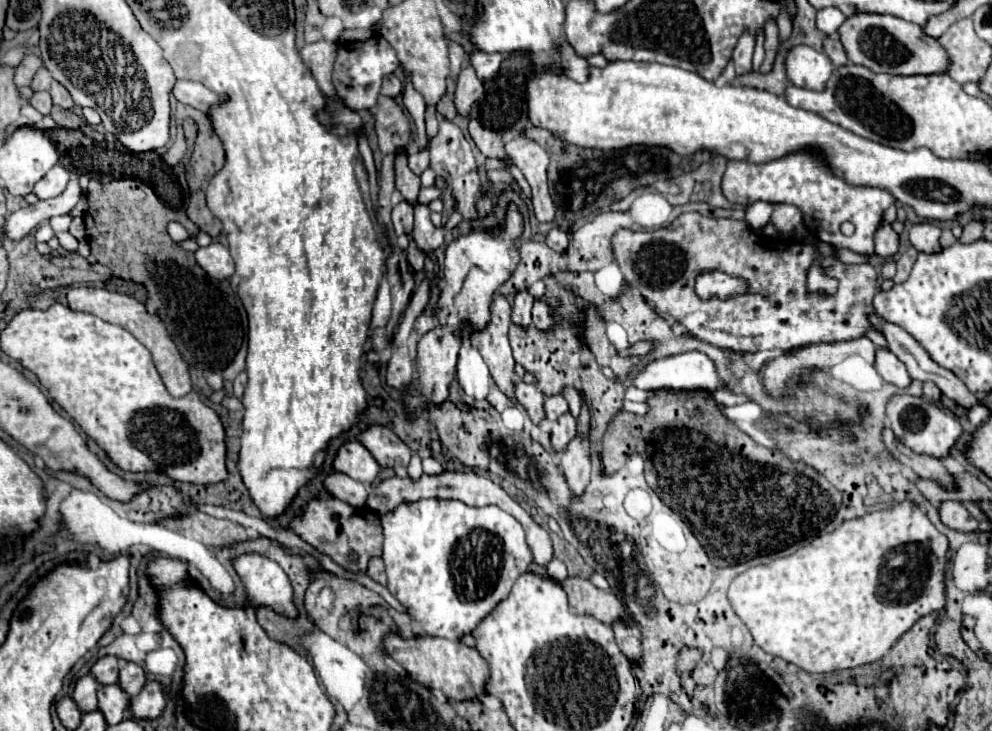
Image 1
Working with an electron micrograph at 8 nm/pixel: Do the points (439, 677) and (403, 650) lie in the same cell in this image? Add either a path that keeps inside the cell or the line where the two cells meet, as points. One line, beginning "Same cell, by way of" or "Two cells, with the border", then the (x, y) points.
Same cell, by way of (421, 659)

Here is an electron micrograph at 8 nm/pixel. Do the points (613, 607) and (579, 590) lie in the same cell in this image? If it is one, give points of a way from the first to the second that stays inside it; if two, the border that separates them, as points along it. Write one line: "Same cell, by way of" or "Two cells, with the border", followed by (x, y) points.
Same cell, by way of (591, 601)

